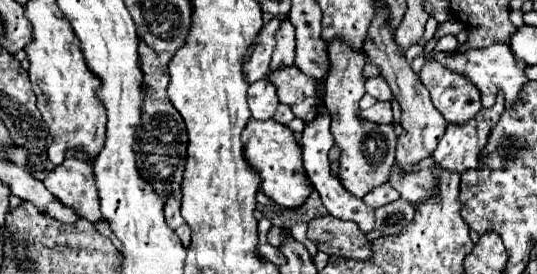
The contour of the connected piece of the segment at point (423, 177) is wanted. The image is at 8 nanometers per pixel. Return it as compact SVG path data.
M422 169L418 171L418 175L406 175L406 179L394 179L394 175L388 181L396 191L400 191L400 195L410 201L410 203L420 203L430 199L436 179L432 169Z

